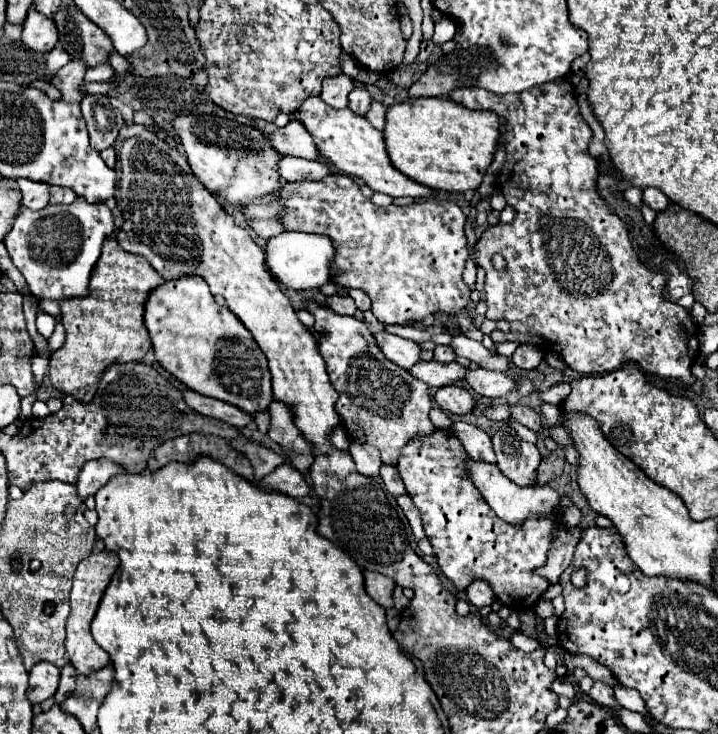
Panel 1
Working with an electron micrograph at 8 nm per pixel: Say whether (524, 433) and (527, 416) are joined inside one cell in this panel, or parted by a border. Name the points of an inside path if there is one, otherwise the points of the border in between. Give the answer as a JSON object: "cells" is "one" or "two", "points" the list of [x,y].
{"cells":"two","points":[[511,419],[516,420],[517,422],[523,424],[523,426],[526,426],[527,428],[533,430],[533,432],[537,433]]}

